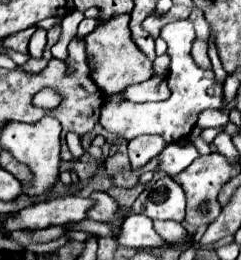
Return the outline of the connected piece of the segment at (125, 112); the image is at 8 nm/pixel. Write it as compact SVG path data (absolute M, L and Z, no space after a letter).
M188 19L170 23L162 27L160 37L166 41L168 51L166 55L170 57L170 67L166 75L166 83L170 89L170 97L160 103L132 103L132 101L122 101L122 103L106 103L102 107L102 117L100 123L106 121L106 129L126 141L138 137L138 135L160 135L164 137L166 143L178 143L186 139L196 123L196 117L204 109L220 109L222 107L222 85L216 83L212 71L204 71L196 67L196 63L190 57L190 47L194 43L194 29Z

